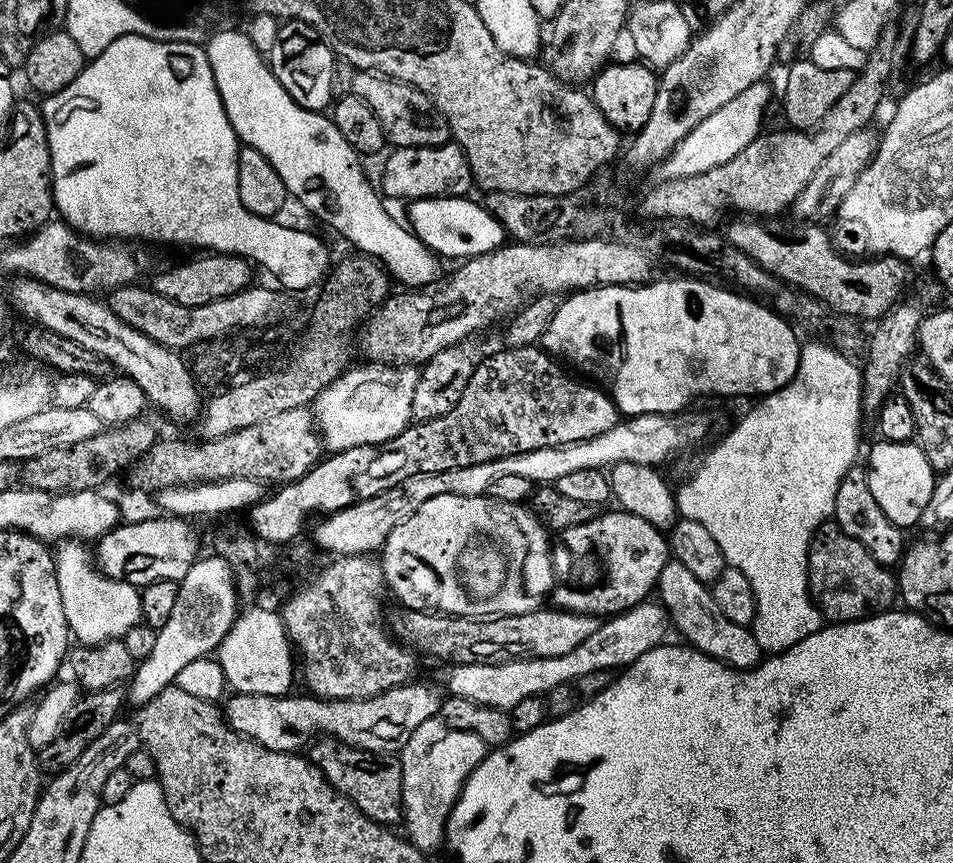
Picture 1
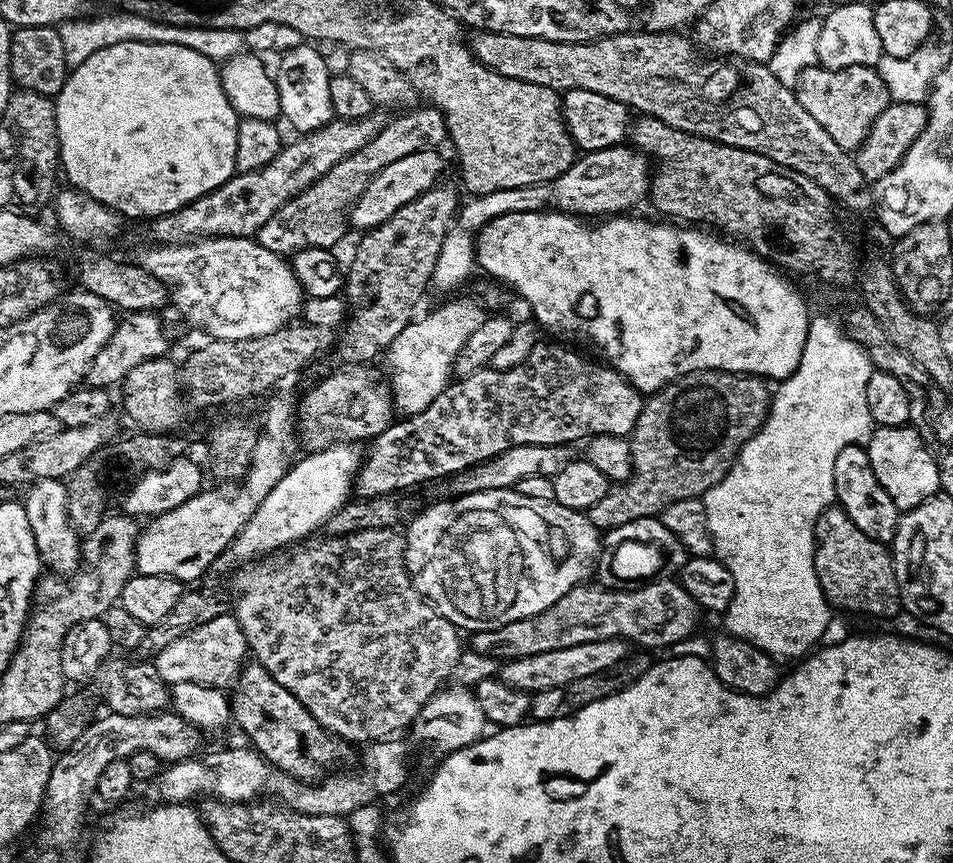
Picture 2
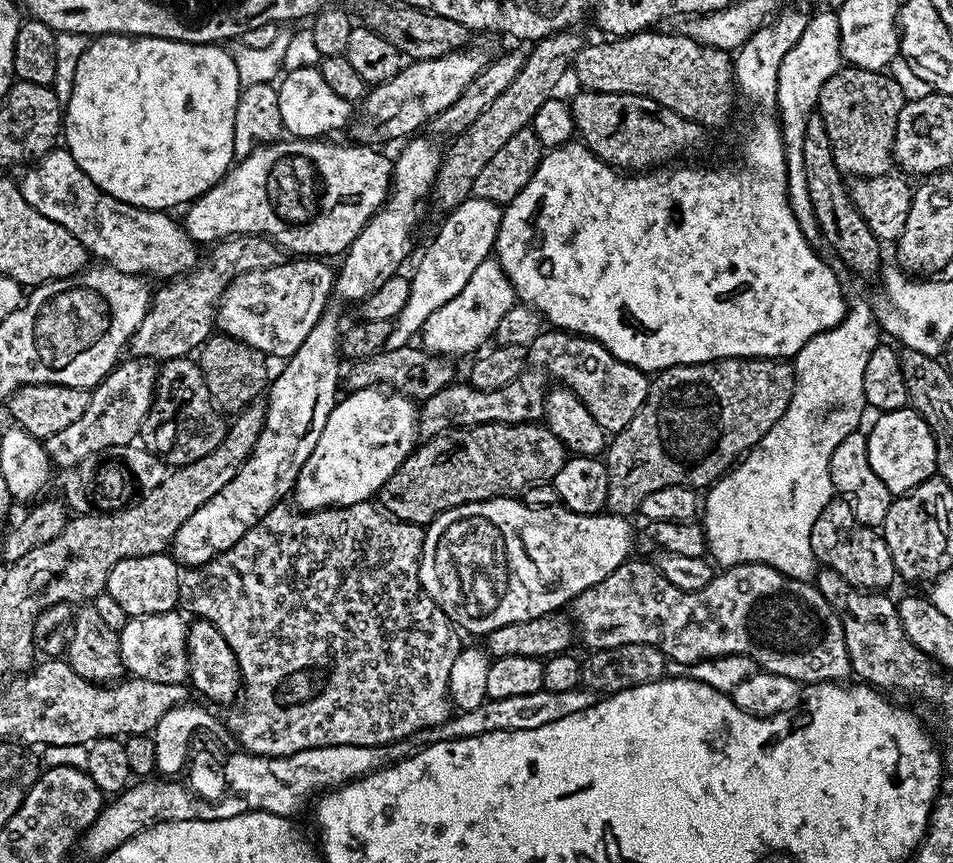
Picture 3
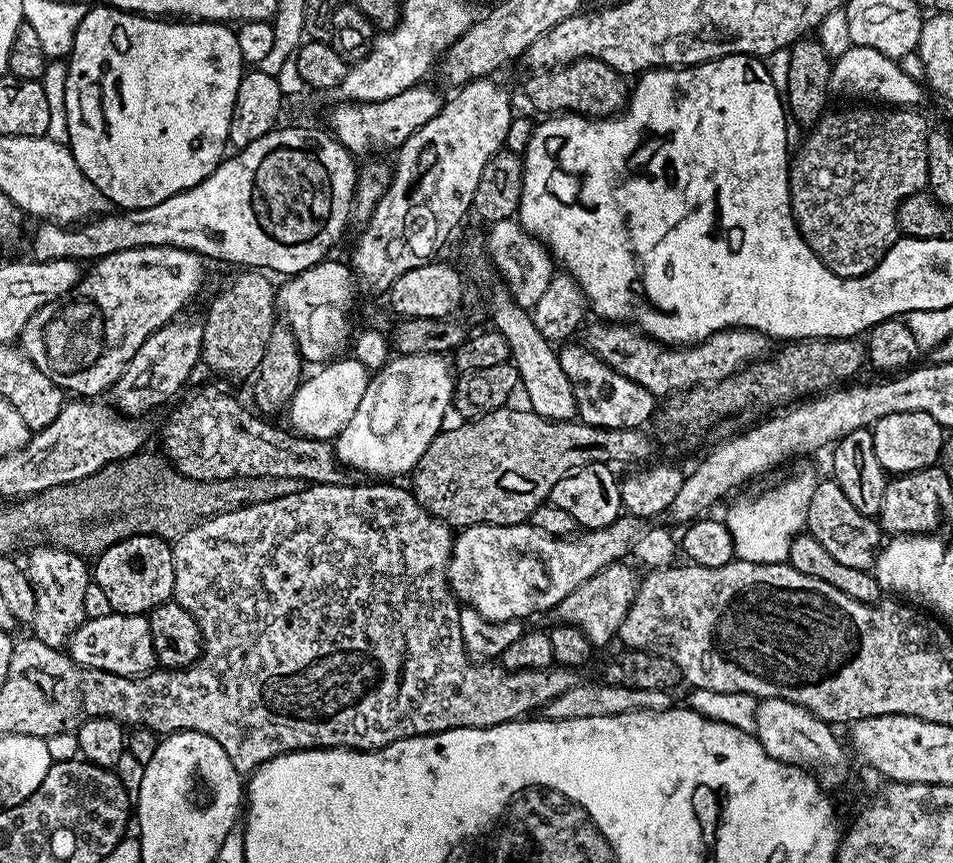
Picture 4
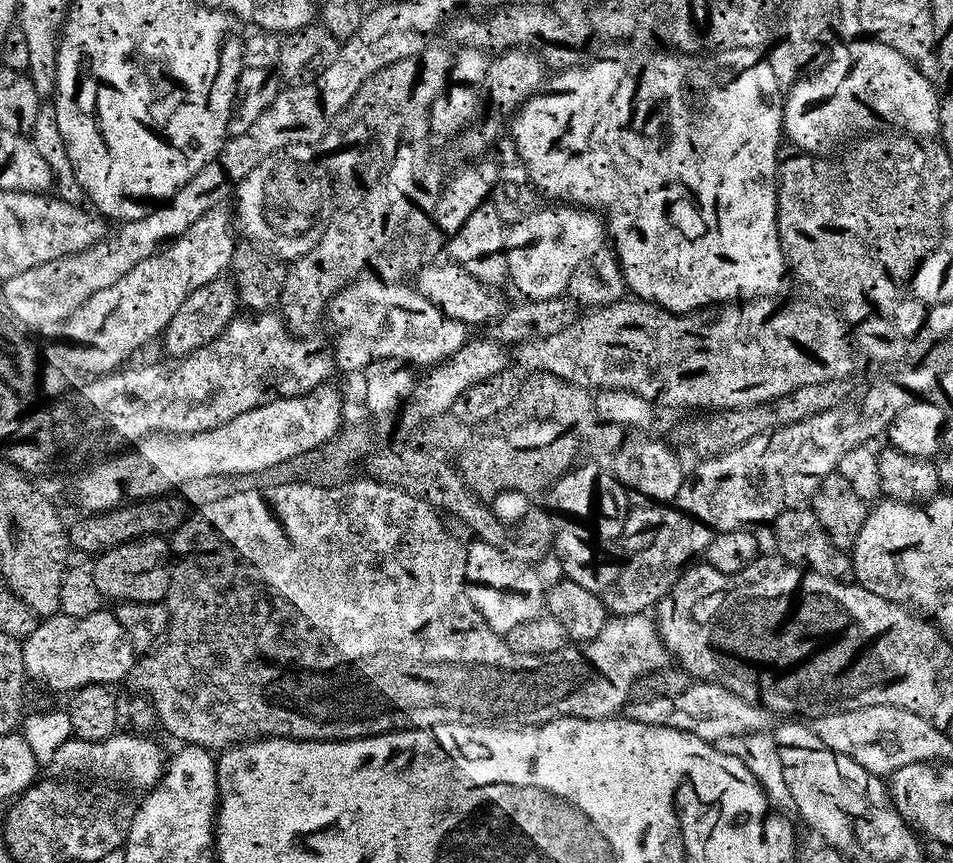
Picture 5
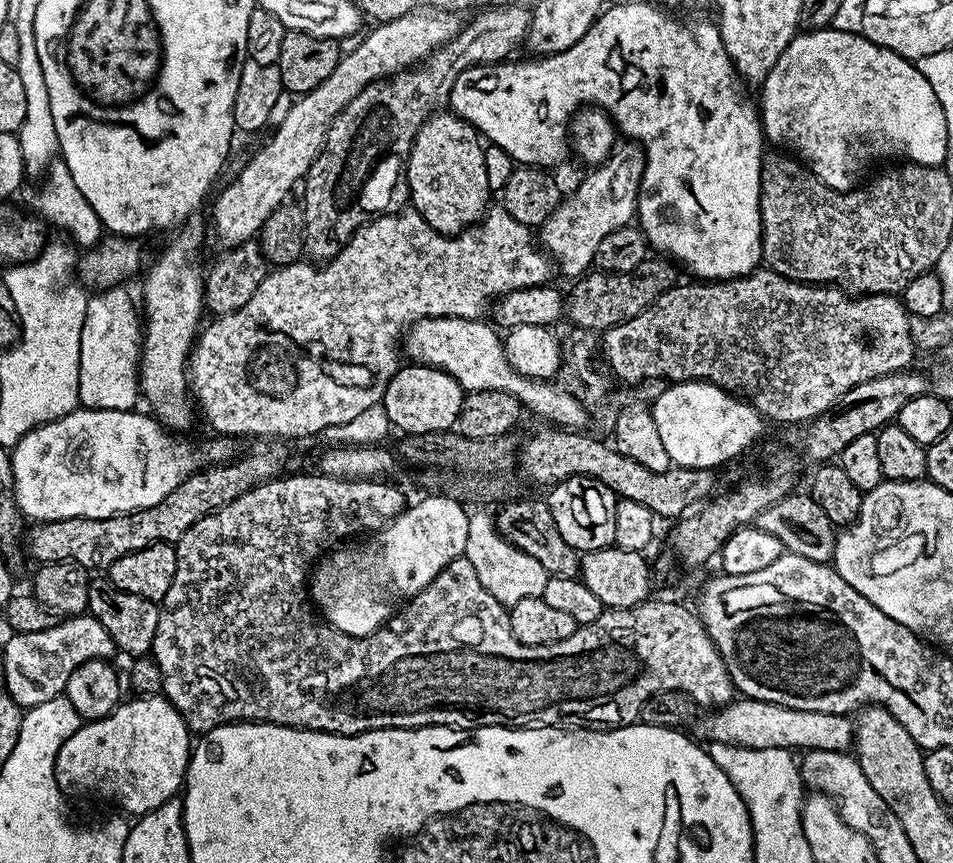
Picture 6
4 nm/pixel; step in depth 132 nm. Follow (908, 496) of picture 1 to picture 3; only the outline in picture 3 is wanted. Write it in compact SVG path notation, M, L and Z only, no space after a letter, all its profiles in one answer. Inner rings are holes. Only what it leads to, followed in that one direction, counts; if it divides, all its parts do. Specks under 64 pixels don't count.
M909 406L893 412L881 412L872 429L867 429L870 466L893 494L912 492L922 482L937 475L935 466L935 434L916 409Z

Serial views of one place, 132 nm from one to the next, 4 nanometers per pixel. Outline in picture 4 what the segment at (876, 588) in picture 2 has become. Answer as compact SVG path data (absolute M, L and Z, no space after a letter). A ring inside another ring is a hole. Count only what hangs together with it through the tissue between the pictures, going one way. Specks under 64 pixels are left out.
M831 478L821 479L810 498L806 532L817 539L835 561L860 571L869 571L875 565L876 554L882 547L879 523L873 517L862 514L862 510L856 509L850 503L850 498L846 498L842 486L838 486L838 482Z

